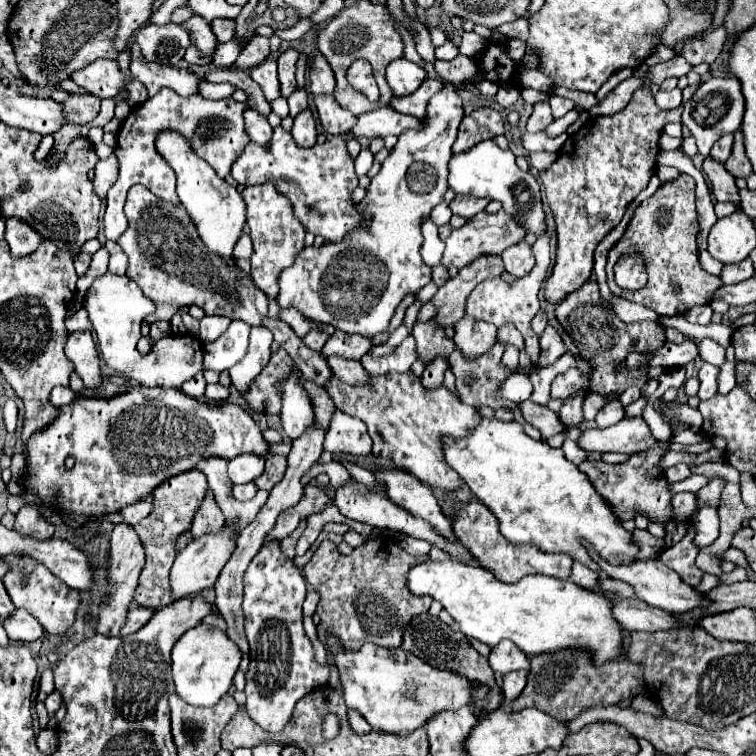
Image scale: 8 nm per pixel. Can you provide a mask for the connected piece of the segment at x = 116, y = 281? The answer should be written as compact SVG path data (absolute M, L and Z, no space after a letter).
M107 272L95 278L93 286L85 294L83 306L89 314L93 332L97 334L97 346L101 344L101 356L109 368L117 370L119 374L127 374L129 378L135 378L141 386L147 386L147 388L153 388L153 386L179 388L179 384L193 378L201 370L203 344L197 336L171 334L155 342L155 348L147 356L139 356L135 346L141 336L137 336L137 330L140 329L144 317L148 315L143 303L149 303L149 314L155 312L155 303L144 296L135 282L131 282L127 276L117 276Z

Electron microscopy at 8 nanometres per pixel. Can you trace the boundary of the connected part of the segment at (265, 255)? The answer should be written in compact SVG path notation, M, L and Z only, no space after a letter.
M271 182L261 186L247 186L241 192L245 204L247 204L247 222L251 228L251 240L253 240L253 256L251 256L251 278L259 290L263 290L269 298L275 298L279 292L277 276L283 268L289 268L299 254L299 250L305 246L305 228L299 224L299 220L293 214L291 202L287 196L279 194Z

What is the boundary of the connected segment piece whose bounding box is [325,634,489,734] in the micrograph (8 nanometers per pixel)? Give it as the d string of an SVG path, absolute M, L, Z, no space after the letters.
M327 634L325 644L333 652L333 664L339 670L343 700L349 710L357 710L375 730L389 734L409 734L423 726L431 716L441 710L457 710L471 700L487 696L485 686L471 688L469 680L447 670L437 670L405 652L403 648L381 648L363 644L361 650L343 650L333 634Z

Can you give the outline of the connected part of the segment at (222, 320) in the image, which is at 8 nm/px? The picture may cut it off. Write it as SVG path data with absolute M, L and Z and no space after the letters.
M205 316L201 320L201 334L199 338L203 342L211 342L211 340L217 340L231 324L231 318L227 316Z

